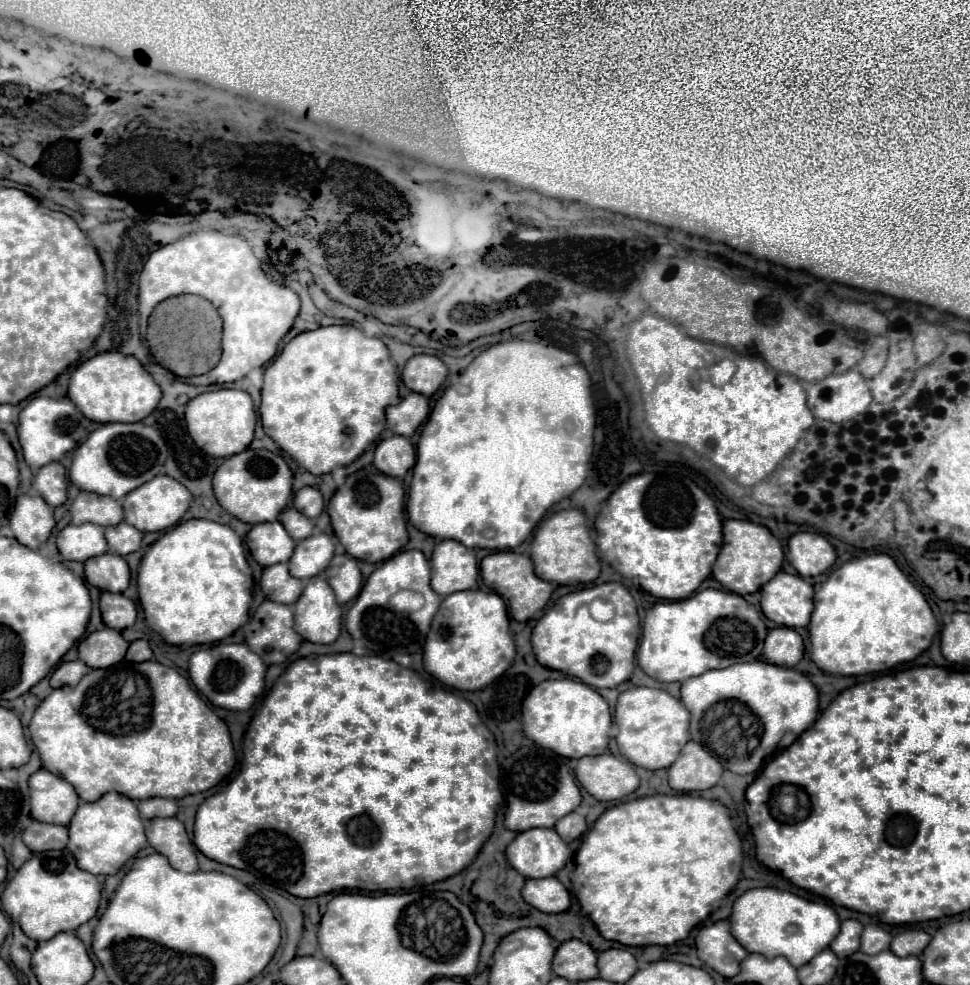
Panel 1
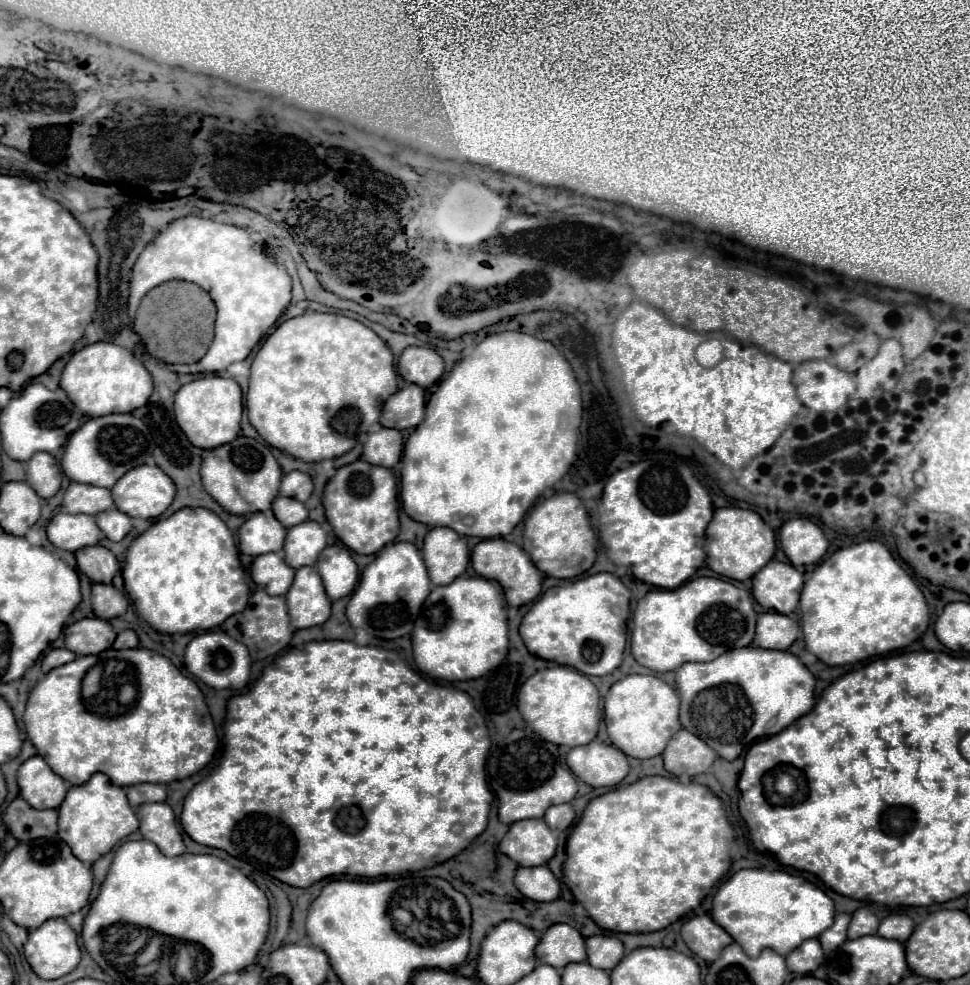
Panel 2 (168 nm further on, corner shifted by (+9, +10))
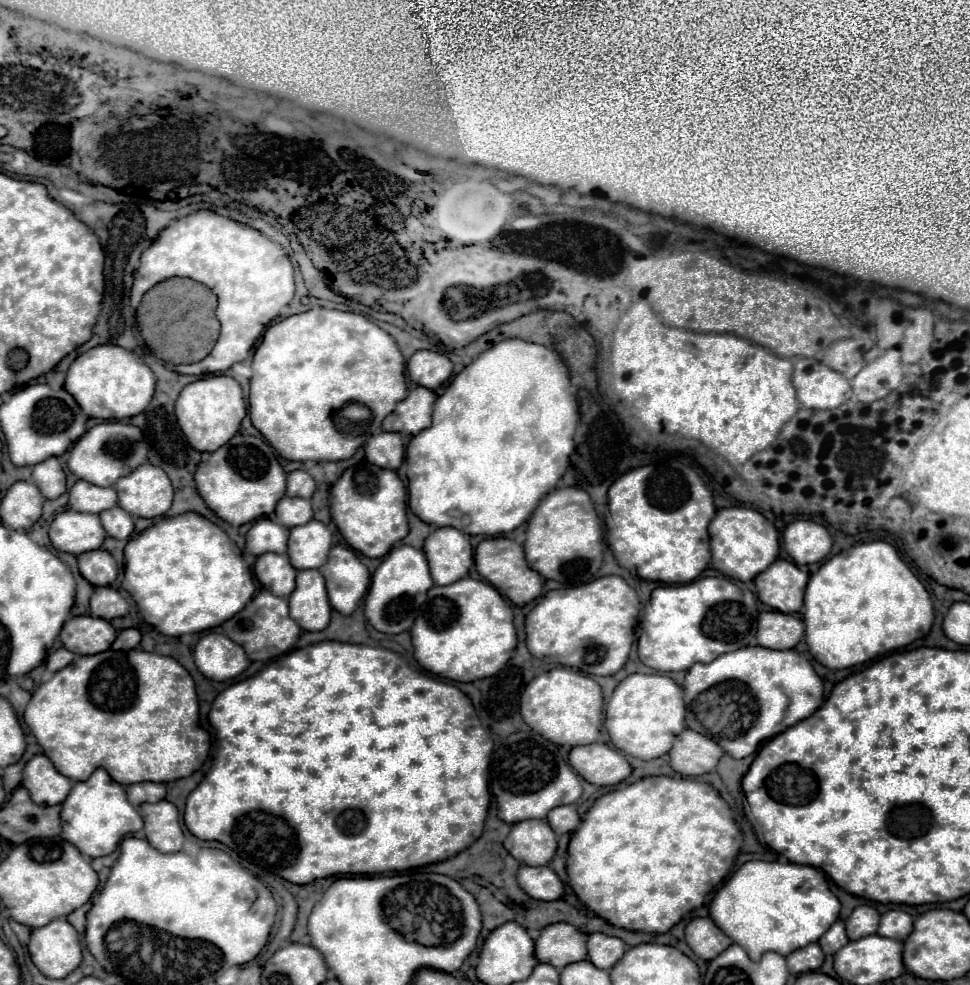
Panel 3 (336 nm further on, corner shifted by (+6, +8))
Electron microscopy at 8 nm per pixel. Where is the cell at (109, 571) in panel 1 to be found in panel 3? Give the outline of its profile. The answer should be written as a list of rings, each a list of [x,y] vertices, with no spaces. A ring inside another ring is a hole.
[[[92,550],[78,556],[80,574],[94,586],[110,586],[116,580],[118,566],[110,552],[106,550]]]

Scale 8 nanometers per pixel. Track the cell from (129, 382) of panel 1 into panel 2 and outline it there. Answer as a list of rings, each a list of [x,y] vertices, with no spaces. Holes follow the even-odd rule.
[[[95,342],[71,356],[61,374],[61,388],[69,394],[81,414],[105,416],[127,414],[141,408],[153,392],[153,382],[147,368],[133,356],[131,350],[113,342]]]

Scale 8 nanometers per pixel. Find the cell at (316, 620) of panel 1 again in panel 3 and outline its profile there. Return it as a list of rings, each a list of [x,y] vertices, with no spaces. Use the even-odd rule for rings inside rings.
[[[318,570],[298,572],[296,588],[288,598],[290,616],[302,630],[324,630],[330,622],[332,606],[328,604],[328,594],[324,578]]]

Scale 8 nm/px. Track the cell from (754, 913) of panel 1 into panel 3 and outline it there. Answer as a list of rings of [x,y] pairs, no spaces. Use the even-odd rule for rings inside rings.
[[[752,860],[742,864],[716,892],[710,904],[710,918],[716,926],[740,944],[752,960],[764,952],[788,956],[796,948],[818,942],[818,938],[838,920],[840,902],[830,892],[826,874],[812,866]]]

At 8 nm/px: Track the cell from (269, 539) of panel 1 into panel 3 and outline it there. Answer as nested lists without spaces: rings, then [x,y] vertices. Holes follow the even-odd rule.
[[[260,518],[252,524],[246,534],[246,552],[260,556],[264,552],[284,554],[288,542],[288,528],[272,522],[270,518]]]

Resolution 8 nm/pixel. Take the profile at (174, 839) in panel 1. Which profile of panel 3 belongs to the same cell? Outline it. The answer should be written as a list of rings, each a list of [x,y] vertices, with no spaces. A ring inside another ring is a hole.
[[[160,800],[156,804],[142,804],[140,816],[144,820],[144,832],[148,842],[160,852],[180,852],[184,832],[180,828],[178,810],[174,804]]]

